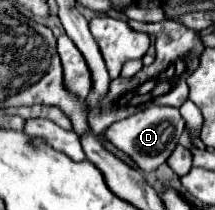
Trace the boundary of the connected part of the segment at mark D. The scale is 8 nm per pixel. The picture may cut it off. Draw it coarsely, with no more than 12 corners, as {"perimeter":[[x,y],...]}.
{"perimeter":[[149,106],[105,138],[153,172],[179,144],[177,108]]}

